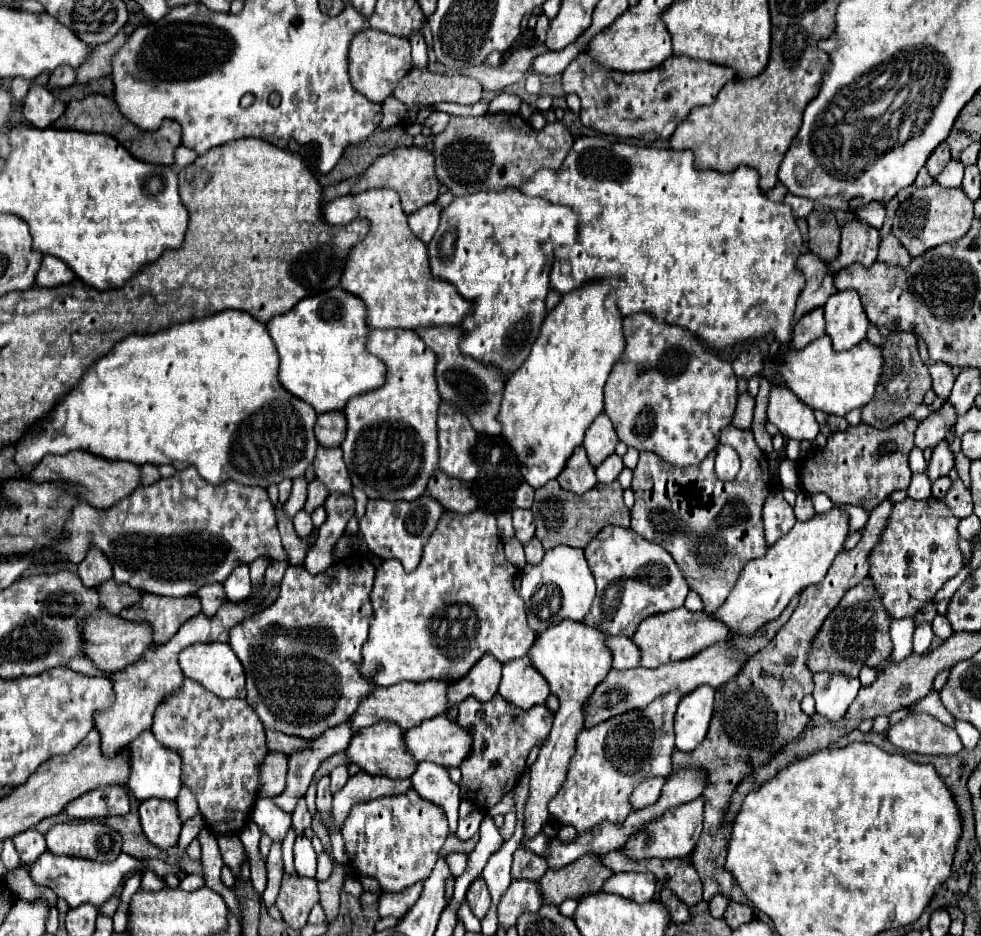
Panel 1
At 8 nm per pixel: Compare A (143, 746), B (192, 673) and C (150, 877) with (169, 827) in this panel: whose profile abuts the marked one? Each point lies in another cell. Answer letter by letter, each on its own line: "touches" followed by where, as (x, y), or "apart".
A: touches (159, 798)
B: apart
C: apart

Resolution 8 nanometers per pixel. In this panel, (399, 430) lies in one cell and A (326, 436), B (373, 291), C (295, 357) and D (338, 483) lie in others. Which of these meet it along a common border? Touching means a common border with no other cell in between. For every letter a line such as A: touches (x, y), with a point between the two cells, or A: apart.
A: touches (345, 427)
B: touches (391, 328)
C: touches (384, 367)
D: touches (345, 466)

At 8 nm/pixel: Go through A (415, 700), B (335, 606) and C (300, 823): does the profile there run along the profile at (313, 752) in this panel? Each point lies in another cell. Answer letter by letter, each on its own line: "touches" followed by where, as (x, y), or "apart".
A: touches (350, 728)
B: touches (327, 729)
C: touches (296, 803)

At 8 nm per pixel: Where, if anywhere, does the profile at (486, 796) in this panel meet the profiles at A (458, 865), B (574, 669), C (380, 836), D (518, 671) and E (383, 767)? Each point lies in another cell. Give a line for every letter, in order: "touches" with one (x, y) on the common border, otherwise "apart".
A: apart
B: touches (550, 730)
C: apart
D: touches (516, 706)
E: apart

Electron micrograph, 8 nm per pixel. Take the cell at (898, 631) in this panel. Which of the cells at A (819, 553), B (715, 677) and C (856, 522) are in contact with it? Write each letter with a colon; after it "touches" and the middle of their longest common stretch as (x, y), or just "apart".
A: apart
B: apart
C: apart

